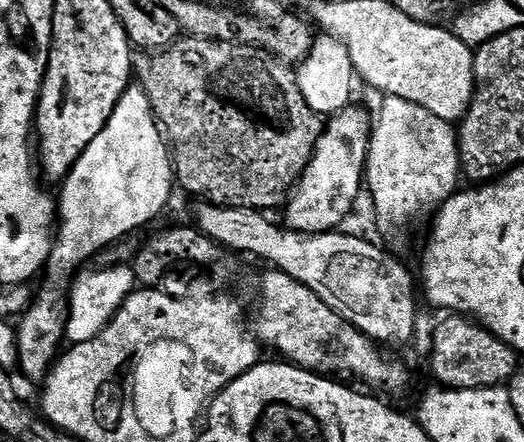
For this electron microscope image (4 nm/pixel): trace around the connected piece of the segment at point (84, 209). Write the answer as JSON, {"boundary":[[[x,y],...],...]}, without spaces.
{"boundary":[[[129,87],[118,107],[114,107],[114,115],[110,115],[106,127],[98,131],[94,143],[86,147],[62,182],[64,190],[60,197],[58,193],[58,232],[46,264],[48,286],[41,293],[39,290],[24,316],[19,318],[16,329],[19,372],[28,377],[47,378],[61,352],[60,344],[65,344],[68,328],[68,303],[60,289],[69,288],[70,278],[84,267],[79,265],[123,242],[127,233],[150,224],[167,207],[175,181],[170,146],[152,103],[142,87]]]}

